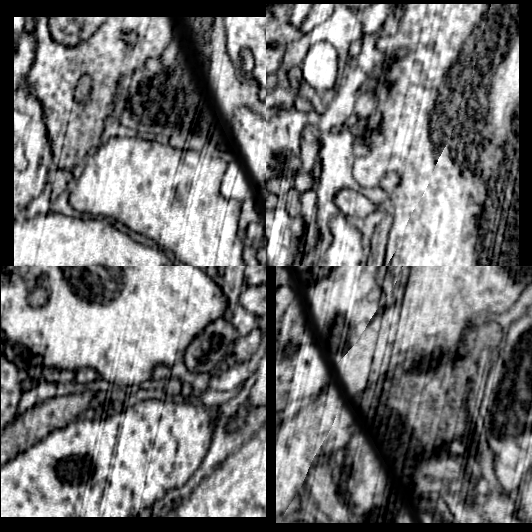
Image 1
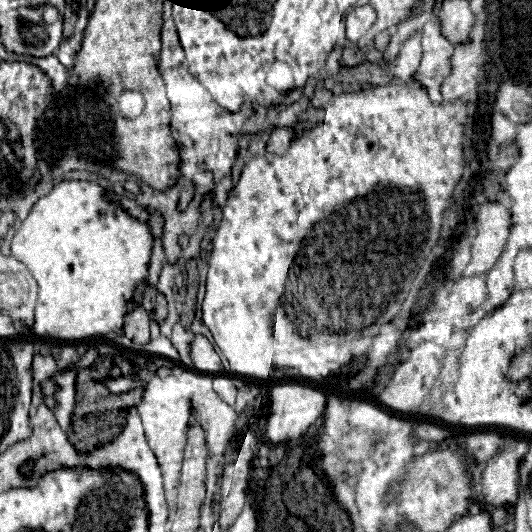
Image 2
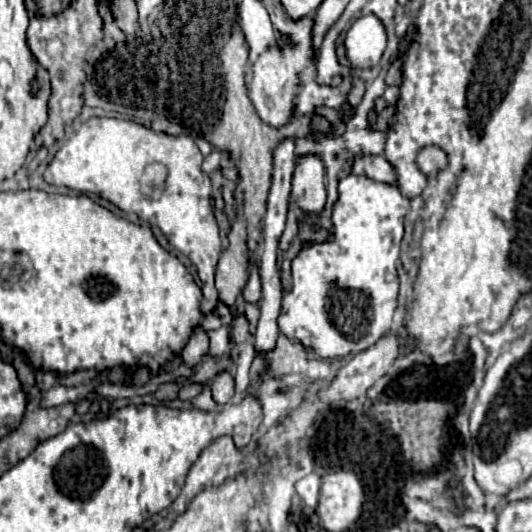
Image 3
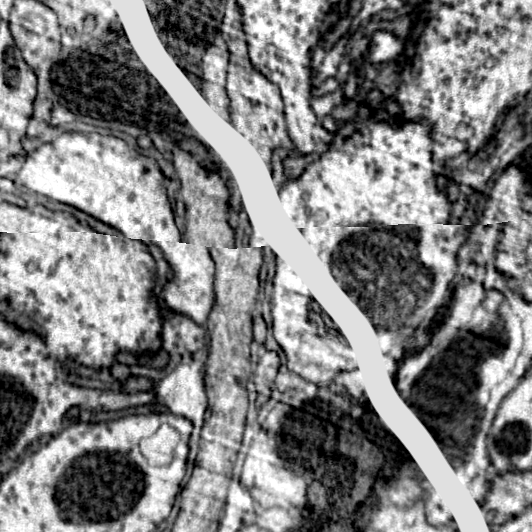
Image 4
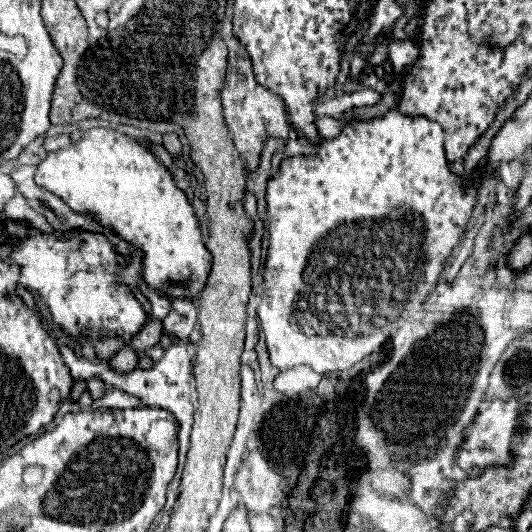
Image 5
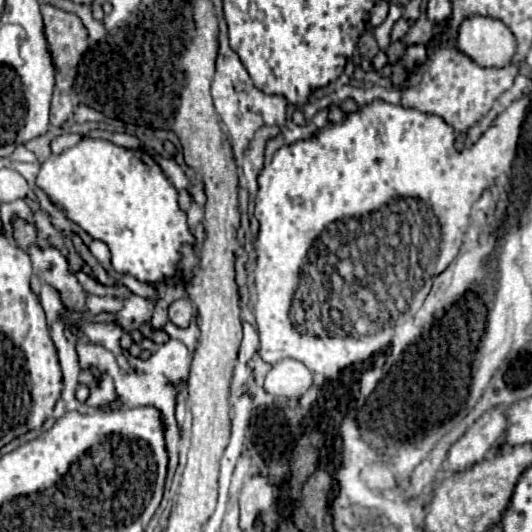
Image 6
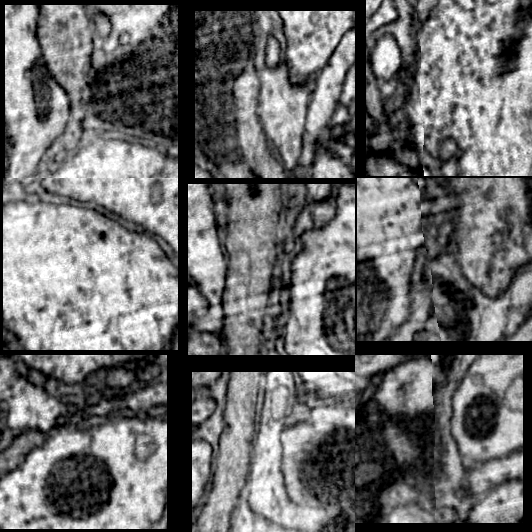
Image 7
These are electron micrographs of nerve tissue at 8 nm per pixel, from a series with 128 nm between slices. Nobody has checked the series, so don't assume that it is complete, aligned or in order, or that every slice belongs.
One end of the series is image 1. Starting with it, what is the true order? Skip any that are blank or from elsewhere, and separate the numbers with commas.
1, 3, 7, 4, 5, 6, 2

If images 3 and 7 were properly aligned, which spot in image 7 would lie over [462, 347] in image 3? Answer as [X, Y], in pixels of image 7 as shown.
[463, 319]

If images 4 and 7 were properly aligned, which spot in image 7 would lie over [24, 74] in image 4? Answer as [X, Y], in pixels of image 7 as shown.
[56, 83]

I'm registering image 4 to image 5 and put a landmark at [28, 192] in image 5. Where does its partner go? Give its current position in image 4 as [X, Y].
[8, 197]

